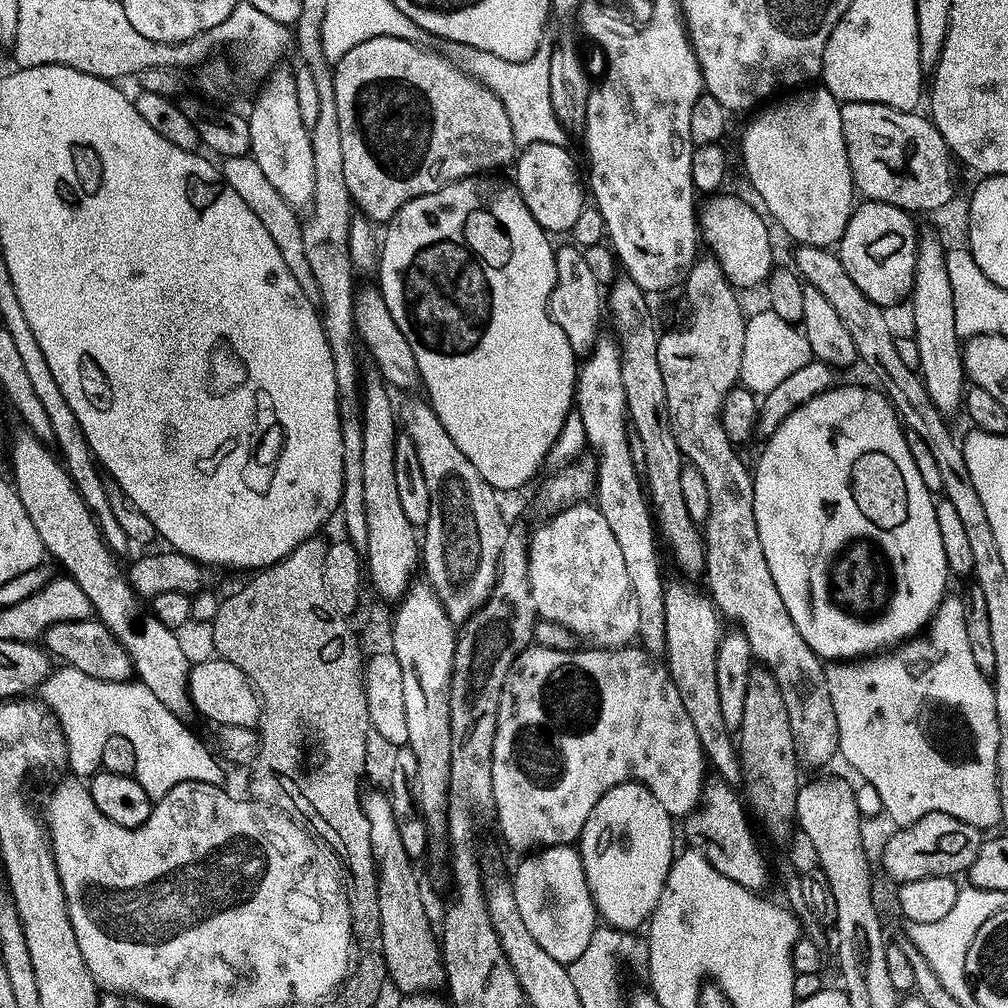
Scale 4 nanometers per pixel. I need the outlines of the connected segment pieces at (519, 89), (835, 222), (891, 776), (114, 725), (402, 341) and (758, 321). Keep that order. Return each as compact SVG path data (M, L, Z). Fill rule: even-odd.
M538 50L529 60L523 60L522 62L500 60L489 52L473 51L471 55L472 68L470 67L470 74L475 80L482 81L502 102L502 106L506 106L506 118L510 118L510 130L514 130L517 145L550 142L554 146L565 146L569 143L570 133L554 114L554 102L550 102L552 83L550 82L550 62L548 61L549 53L547 51Z
M823 86L807 88L789 95L792 96L789 100L784 100L773 108L765 107L760 110L765 112L757 111L757 116L745 126L744 172L748 175L753 190L760 195L761 202L768 207L767 215L780 223L780 228L786 235L793 236L797 245L809 244L815 248L826 248L839 245L848 220L852 217L854 185L850 162L846 158L846 142L842 138L841 101Z
M945 597L926 634L913 637L883 653L853 662L836 662L825 669L838 718L839 755L844 755L845 762L856 768L861 781L872 784L878 790L884 812L896 826L913 824L931 812L950 814L981 830L989 830L1001 823L996 771L999 724L995 714L993 681L986 675L985 669L978 666L976 658L973 658L972 664L940 664L940 660L944 660L944 652L931 651L932 648L938 650L938 644L942 642L960 642L960 638L967 640L966 608L961 597ZM945 618L953 619L956 625L942 634L940 626ZM904 652L916 652L912 660L925 660L924 664L900 664L896 656L904 656Z
M67 666L49 671L48 677L38 689L39 699L52 713L63 730L63 736L68 744L68 768L75 777L90 778L98 772L101 767L102 742L114 734L121 734L124 738L130 738L134 742L136 751L135 777L137 782L146 790L146 794L153 802L161 800L166 793L183 780L201 780L207 784L223 785L224 772L220 769L221 761L214 755L213 749L203 744L194 733L188 729L185 721L178 719L146 685L123 680L122 682L106 682L98 678L90 678L90 674L82 674L82 670L74 670Z
M379 287L364 288L361 292L359 289L355 293L352 317L356 323L355 335L363 347L364 344L368 347L372 354L372 362L379 369L385 384L393 389L401 388L402 391L408 392L404 394L419 393L422 381L418 362L414 358L414 350L410 350L410 342L406 342L406 334L402 334L402 330L398 330L398 322L394 322L394 317L390 314L390 306L386 306Z
M771 311L749 317L744 329L746 338L742 350L739 383L751 392L763 394L774 390L778 382L790 378L790 374L802 370L814 358L810 350L810 342L806 342L803 331L797 325L786 322L786 318L778 318L778 314Z

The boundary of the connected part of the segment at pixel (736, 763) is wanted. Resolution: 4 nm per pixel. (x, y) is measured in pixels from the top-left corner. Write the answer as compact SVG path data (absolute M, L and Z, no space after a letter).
M686 580L682 582L669 581L665 585L663 602L666 611L666 642L664 658L666 667L671 674L671 680L678 688L682 704L690 720L694 723L694 730L698 733L699 741L702 742L705 759L709 765L717 770L717 777L724 780L731 788L741 789L744 784L744 769L741 766L739 751L734 741L732 730L726 726L722 715L722 706L719 703L718 676L717 676L717 650L720 649L720 640L724 633L721 626L722 618L715 604L701 590L694 588Z

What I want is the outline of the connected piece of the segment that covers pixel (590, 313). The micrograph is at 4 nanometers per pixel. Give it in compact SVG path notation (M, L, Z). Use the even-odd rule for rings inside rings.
M567 242L555 249L554 270L556 271L556 281L552 297L548 307L552 314L552 319L566 334L566 342L570 342L573 352L577 357L587 357L592 351L596 341L601 339L600 323L606 320L606 300L602 295L602 286L598 278L594 278L594 273L590 271L584 257L584 249L575 243Z

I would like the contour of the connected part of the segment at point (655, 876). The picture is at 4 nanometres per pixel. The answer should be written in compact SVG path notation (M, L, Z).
M635 782L619 784L611 788L609 792L604 792L598 802L598 806L594 806L594 810L590 810L590 818L586 818L586 826L582 830L578 841L578 851L582 858L582 866L586 870L586 882L590 886L590 894L596 903L596 911L599 919L605 925L621 930L636 930L640 923L641 927L651 917L652 911L654 911L656 904L660 900L660 895L664 893L664 883L674 859L674 851L672 852L672 824L674 824L674 817L666 810L666 806L662 806L662 802L658 802L658 798L650 792L645 784Z

